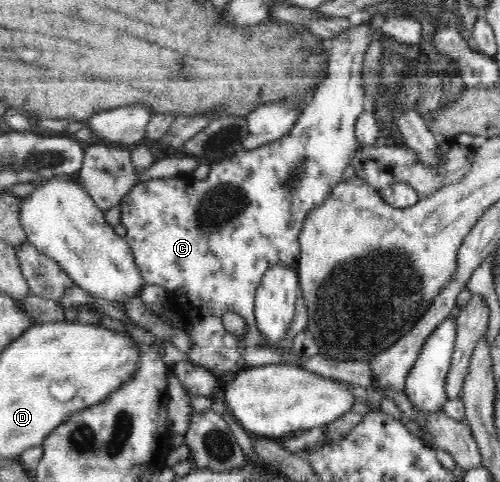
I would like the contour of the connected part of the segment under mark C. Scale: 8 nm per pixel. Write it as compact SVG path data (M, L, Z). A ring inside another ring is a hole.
M370 23L352 25L336 39L332 38L332 49L336 49L336 61L332 61L332 81L320 89L316 105L312 105L308 113L302 113L284 137L259 149L243 149L224 161L212 163L206 179L196 179L191 175L150 179L134 186L122 198L119 206L121 223L127 231L124 238L140 270L141 279L147 285L158 285L164 289L169 309L179 315L191 339L188 359L200 368L211 369L216 377L234 374L244 367L242 349L270 345L267 337L256 328L256 290L272 265L297 263L301 254L299 233L304 219L312 209L322 205L322 201L326 201L332 189L342 181L344 169L351 164L352 156L358 150L355 126L366 107L359 71L373 41L374 28ZM226 312L238 313L246 319L248 331L244 339L238 339L224 327L223 315Z

